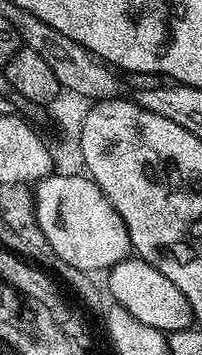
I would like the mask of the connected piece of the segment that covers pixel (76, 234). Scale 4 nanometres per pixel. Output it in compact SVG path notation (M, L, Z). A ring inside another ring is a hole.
M58 174L39 179L33 188L36 221L56 255L68 265L89 273L109 272L120 261L131 258L128 229L93 179L85 174Z

